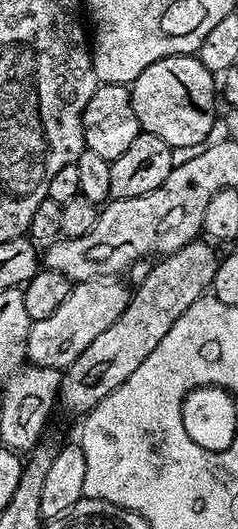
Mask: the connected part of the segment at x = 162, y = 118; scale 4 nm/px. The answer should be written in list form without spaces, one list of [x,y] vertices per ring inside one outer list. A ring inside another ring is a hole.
[[[170,55],[153,61],[130,84],[129,90],[140,128],[161,137],[171,148],[205,141],[209,129],[217,122],[217,79],[195,55]]]

